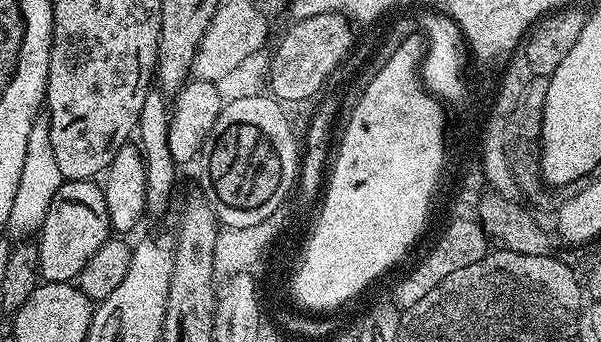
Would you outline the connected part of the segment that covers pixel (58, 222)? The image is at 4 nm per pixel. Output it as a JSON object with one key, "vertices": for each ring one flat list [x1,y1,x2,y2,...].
{"vertices":[[96,179,64,181,51,198,50,208,35,240,40,279,50,284,76,281,83,266,87,266,87,258,91,258,91,254,110,239,104,187]]}

